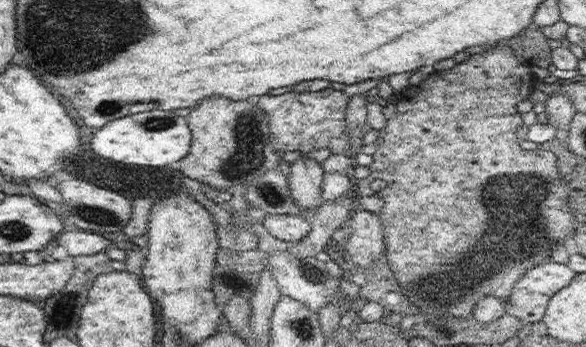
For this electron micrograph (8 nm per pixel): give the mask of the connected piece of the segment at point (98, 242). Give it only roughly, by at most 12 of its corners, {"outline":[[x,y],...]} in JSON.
{"outline":[[64,231],[58,246],[74,256],[90,256],[112,243],[91,231]]}

